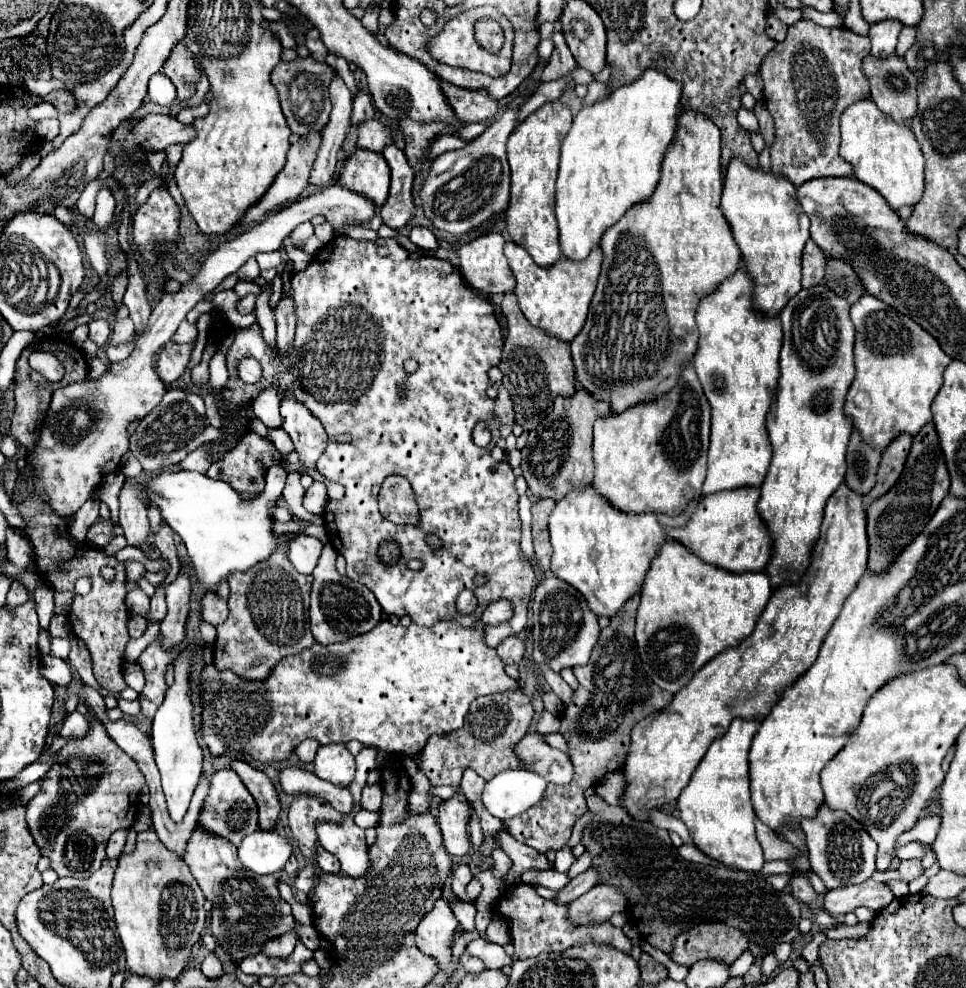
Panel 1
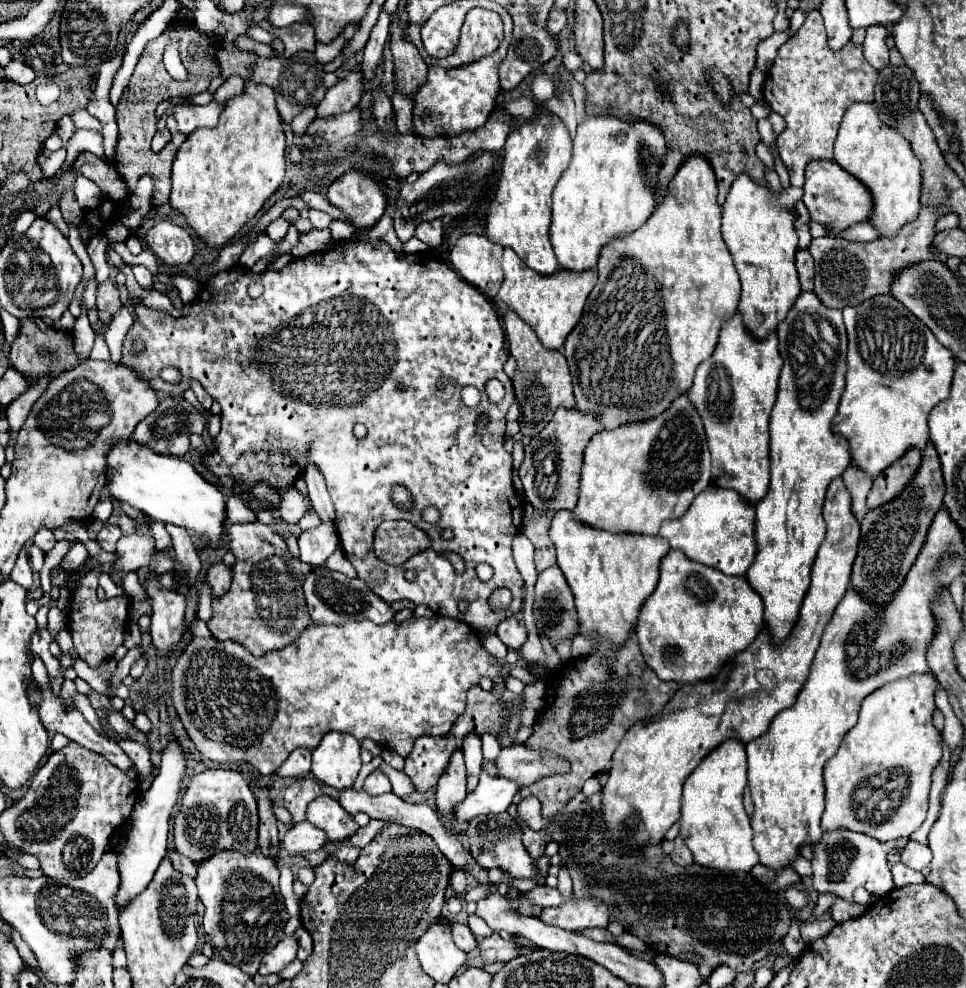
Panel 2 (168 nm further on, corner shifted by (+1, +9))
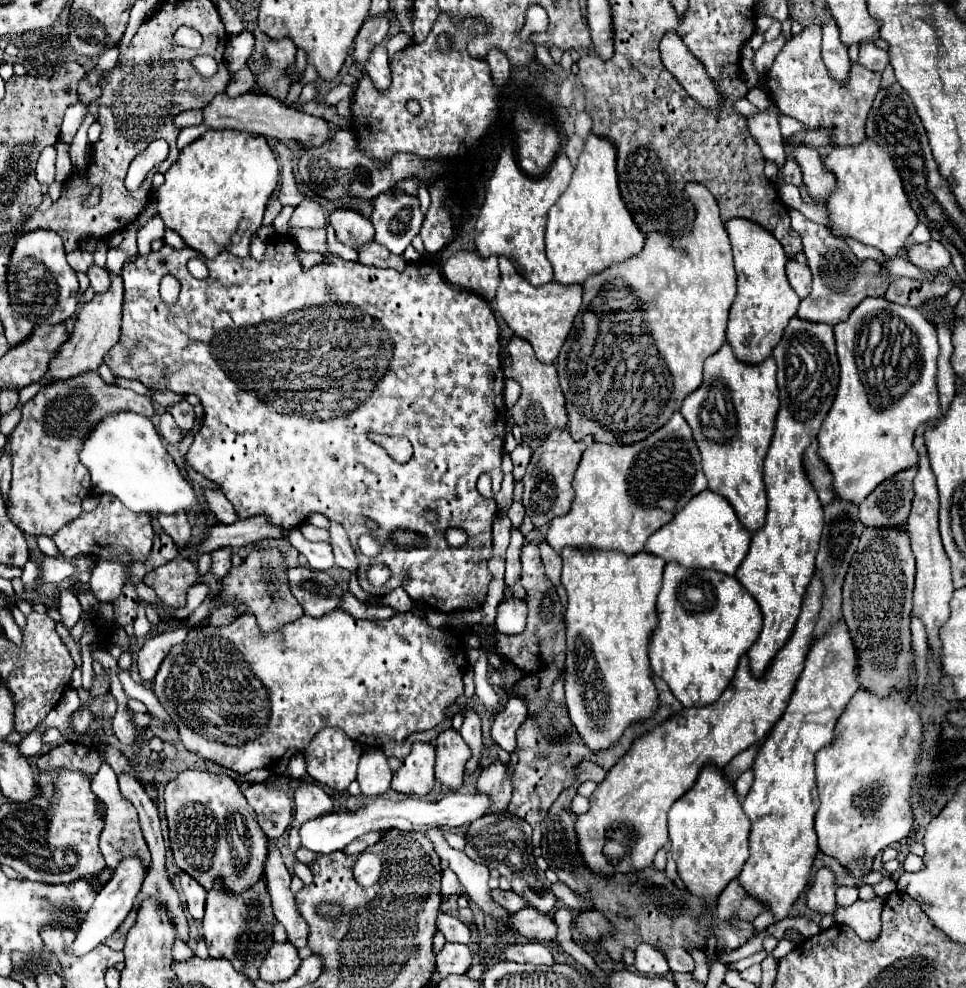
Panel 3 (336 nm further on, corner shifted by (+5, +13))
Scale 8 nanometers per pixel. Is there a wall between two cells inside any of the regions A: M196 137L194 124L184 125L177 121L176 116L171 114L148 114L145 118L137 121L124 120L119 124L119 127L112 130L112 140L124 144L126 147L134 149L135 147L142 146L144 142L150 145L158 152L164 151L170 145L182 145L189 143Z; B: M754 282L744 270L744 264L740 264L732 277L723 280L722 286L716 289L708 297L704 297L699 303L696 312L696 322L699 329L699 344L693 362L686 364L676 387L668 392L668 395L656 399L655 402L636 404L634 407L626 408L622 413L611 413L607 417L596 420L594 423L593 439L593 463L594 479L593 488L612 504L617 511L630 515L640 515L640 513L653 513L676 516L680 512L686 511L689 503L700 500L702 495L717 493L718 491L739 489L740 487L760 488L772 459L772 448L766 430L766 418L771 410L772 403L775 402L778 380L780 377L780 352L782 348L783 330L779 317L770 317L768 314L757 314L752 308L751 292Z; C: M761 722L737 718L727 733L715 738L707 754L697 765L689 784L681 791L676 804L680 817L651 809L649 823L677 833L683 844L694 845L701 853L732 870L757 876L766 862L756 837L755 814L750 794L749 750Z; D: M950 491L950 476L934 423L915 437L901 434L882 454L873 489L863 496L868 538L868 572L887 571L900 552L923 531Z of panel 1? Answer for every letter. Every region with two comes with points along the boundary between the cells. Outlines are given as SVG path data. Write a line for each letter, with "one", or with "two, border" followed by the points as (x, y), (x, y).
A: one
B: two, border (692, 363), (710, 409), (707, 468), (701, 487), (702, 494)
C: two, border (679, 817), (686, 826), (694, 844)
D: two, border (912, 437), (910, 450), (903, 464), (902, 473), (886, 492), (876, 498), (865, 509)

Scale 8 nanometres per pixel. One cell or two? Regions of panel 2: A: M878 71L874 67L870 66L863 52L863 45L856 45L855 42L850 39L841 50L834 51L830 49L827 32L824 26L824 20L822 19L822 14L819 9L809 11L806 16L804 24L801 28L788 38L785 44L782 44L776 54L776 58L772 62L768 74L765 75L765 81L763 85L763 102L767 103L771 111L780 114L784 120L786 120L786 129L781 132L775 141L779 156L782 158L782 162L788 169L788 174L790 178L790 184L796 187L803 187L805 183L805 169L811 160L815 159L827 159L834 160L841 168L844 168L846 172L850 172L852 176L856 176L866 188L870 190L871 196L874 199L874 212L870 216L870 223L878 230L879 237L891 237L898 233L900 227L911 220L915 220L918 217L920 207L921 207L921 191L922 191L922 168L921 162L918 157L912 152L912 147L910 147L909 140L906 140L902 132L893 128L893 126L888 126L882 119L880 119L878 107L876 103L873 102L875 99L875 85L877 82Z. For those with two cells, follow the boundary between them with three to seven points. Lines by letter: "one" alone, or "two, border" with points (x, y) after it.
A: two, border (872, 102), (856, 100), (843, 111), (833, 141), (833, 159)

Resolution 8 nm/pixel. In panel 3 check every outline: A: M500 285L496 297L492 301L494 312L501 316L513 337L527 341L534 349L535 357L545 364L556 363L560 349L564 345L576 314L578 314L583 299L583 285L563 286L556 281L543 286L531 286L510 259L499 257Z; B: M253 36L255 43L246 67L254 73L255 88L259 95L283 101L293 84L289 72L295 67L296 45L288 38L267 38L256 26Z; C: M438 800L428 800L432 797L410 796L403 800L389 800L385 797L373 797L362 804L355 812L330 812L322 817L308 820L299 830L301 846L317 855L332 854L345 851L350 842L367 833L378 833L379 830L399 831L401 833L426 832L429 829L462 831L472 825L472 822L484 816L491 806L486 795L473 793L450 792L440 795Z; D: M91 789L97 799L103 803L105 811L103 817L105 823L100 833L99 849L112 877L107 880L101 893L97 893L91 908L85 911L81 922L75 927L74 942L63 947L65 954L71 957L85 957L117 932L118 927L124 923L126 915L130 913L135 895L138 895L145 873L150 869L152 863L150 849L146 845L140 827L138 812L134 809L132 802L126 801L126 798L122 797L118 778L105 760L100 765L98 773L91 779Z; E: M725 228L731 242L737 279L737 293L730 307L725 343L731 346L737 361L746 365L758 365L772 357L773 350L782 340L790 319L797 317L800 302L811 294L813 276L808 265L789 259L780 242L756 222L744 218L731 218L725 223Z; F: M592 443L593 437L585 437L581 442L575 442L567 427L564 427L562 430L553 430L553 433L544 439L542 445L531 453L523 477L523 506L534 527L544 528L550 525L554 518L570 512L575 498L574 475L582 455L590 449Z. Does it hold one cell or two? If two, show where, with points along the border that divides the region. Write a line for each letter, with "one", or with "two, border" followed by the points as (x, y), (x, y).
A: one
B: one
C: one
D: two, border (145, 872), (142, 869), (141, 862), (136, 857), (128, 856), (117, 866), (112, 874)
E: two, border (788, 258), (784, 266), (786, 280), (790, 288), (801, 300)
F: one

